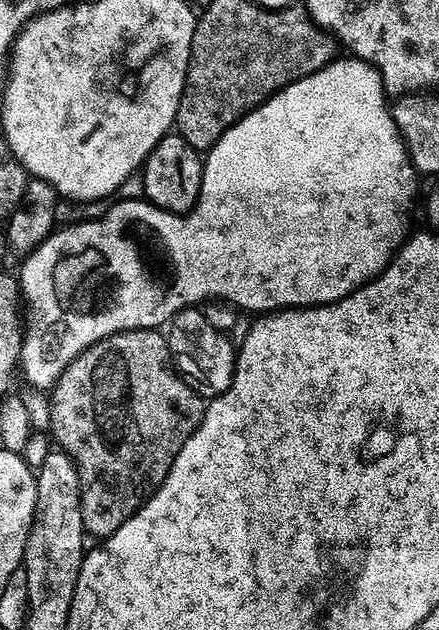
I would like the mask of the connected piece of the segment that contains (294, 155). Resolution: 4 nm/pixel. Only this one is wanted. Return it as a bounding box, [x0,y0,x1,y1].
[18,58,418,390]

